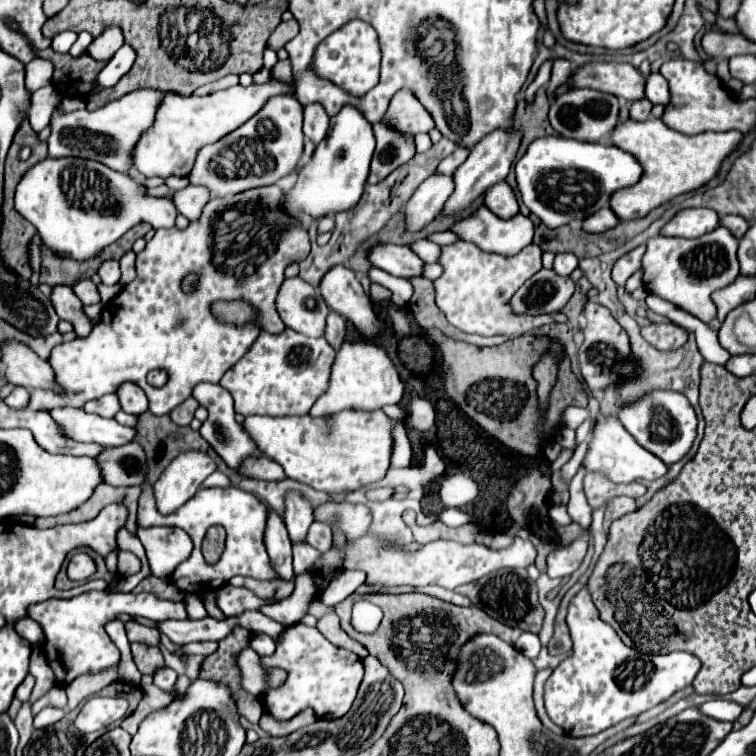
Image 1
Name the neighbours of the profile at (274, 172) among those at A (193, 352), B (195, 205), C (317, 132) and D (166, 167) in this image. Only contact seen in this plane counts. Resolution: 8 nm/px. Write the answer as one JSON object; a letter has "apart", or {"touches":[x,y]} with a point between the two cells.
{"A":{"touches":[244,190]},"B":{"touches":[203,186]},"C":{"touches":[303,124]},"D":{"touches":[235,129]}}

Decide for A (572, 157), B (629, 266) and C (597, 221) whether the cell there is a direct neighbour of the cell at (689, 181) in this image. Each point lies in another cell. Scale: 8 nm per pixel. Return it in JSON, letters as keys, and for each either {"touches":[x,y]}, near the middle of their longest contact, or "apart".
{"A":{"touches":[638,163]},"B":"apart","C":{"touches":[614,213]}}

